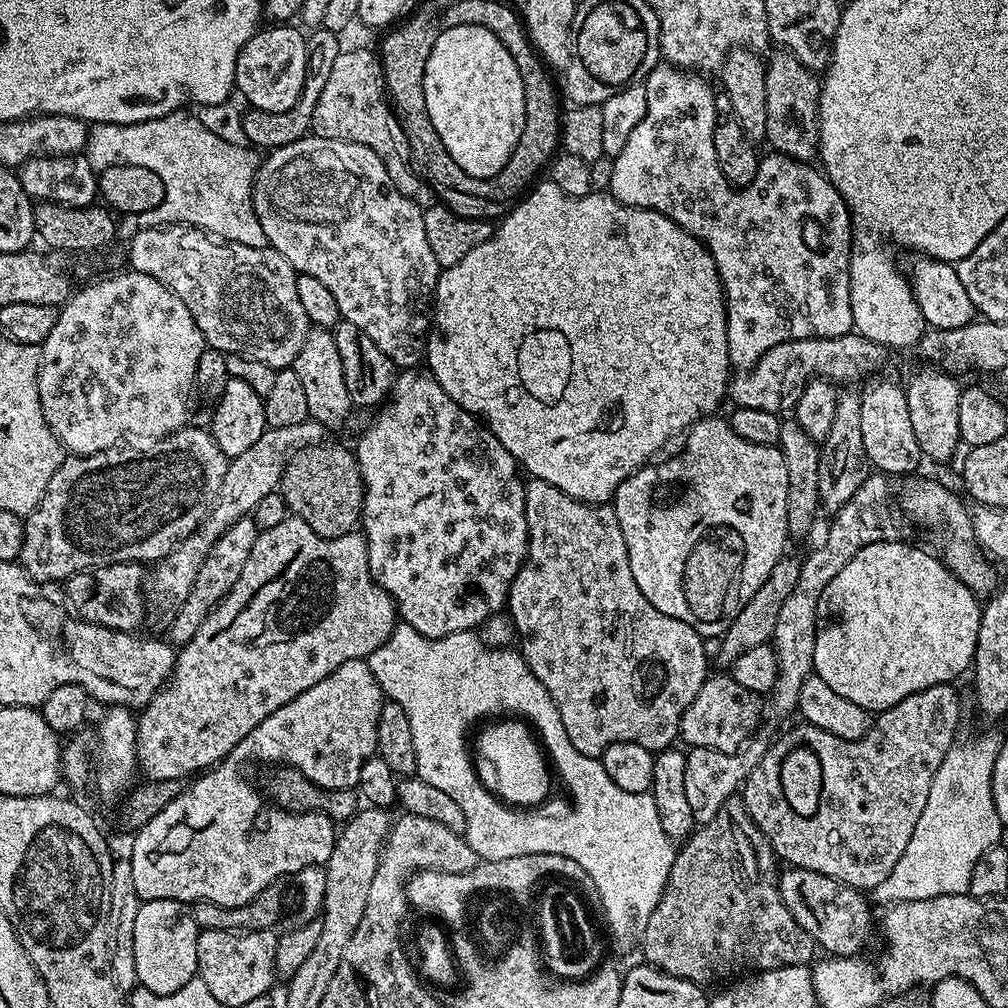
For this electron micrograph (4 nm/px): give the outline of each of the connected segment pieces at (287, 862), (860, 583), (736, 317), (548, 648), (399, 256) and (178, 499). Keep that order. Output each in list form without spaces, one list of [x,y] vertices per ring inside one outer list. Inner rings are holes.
[[[351,660],[338,666],[338,670],[322,678],[322,682],[318,682],[310,690],[298,694],[298,698],[294,698],[286,706],[274,710],[269,718],[263,719],[219,764],[193,779],[196,781],[192,780],[178,798],[174,798],[131,837],[133,840],[130,859],[134,890],[138,890],[141,901],[209,900],[218,906],[233,908],[250,902],[250,898],[256,897],[280,876],[294,876],[310,865],[327,865],[338,835],[333,820],[324,813],[294,814],[280,807],[270,806],[257,822],[262,800],[248,785],[242,771],[254,761],[272,762],[271,764],[283,764],[298,769],[325,790],[355,789],[362,766],[370,757],[377,755],[376,727],[385,703],[386,693],[380,688],[367,660]],[[242,804],[249,808],[248,813],[240,820],[239,808]]]
[[[903,539],[898,540],[883,540],[877,544],[871,544],[866,546],[862,550],[858,550],[858,554],[854,554],[854,558],[850,558],[850,562],[846,562],[846,566],[842,566],[842,570],[838,570],[838,575],[830,581],[830,586],[826,586],[826,590],[822,590],[821,600],[818,602],[817,608],[817,641],[814,643],[814,662],[812,667],[815,675],[822,678],[822,682],[826,682],[826,686],[830,686],[830,690],[834,690],[834,694],[842,694],[842,698],[850,698],[850,702],[854,702],[854,706],[862,706],[869,712],[869,714],[879,714],[892,708],[898,702],[902,702],[906,698],[910,698],[910,694],[918,694],[922,690],[926,690],[930,686],[938,686],[939,684],[946,684],[955,681],[955,676],[960,676],[969,671],[972,666],[972,659],[974,658],[974,650],[976,649],[976,643],[978,642],[978,626],[980,625],[980,613],[982,611],[982,604],[979,600],[977,593],[971,592],[962,581],[948,569],[948,565],[944,563],[943,559],[939,555],[931,556],[928,552],[923,552],[920,548],[915,548],[912,544],[904,544]]]
[[[667,62],[657,64],[654,71],[644,77],[646,118],[634,126],[626,146],[622,146],[622,154],[613,159],[611,195],[632,208],[661,212],[708,247],[728,306],[726,342],[733,369],[752,368],[766,350],[782,342],[849,335],[853,331],[850,310],[853,227],[842,194],[838,194],[819,167],[779,154],[760,160],[754,182],[745,188],[732,187],[718,166],[718,154],[714,154],[714,130],[718,119],[716,96],[703,79],[707,80],[695,71]],[[807,220],[817,220],[820,224],[828,220],[828,249],[825,252],[808,245],[804,237]]]
[[[535,478],[525,483],[524,497],[526,498],[528,553],[524,565],[518,570],[508,591],[506,612],[512,621],[518,644],[520,640],[518,651],[538,678],[538,682],[546,686],[550,698],[558,706],[562,726],[566,726],[566,734],[574,750],[587,756],[600,758],[614,742],[638,742],[638,746],[646,746],[654,754],[673,747],[680,735],[682,716],[687,707],[694,702],[698,690],[702,689],[704,680],[710,675],[708,656],[704,653],[705,637],[699,636],[694,629],[686,626],[686,622],[678,622],[678,618],[670,618],[670,614],[662,614],[662,610],[655,608],[646,598],[646,594],[638,590],[638,582],[634,582],[634,570],[630,570],[630,558],[626,554],[626,538],[622,538],[622,526],[618,526],[615,507],[608,504],[584,504],[558,490],[558,486],[550,486],[550,482],[542,482]]]
[[[309,134],[298,142],[290,142],[290,146],[273,148],[263,157],[260,169],[256,172],[256,182],[252,185],[252,205],[254,214],[258,214],[258,222],[262,222],[262,230],[266,234],[268,243],[274,251],[282,254],[286,262],[296,269],[297,273],[310,278],[318,278],[334,294],[334,302],[338,302],[341,317],[348,320],[362,334],[374,338],[374,346],[386,354],[396,363],[397,369],[412,370],[416,364],[425,359],[428,346],[428,334],[432,327],[434,315],[434,297],[436,294],[436,279],[441,274],[441,266],[434,258],[434,250],[430,250],[430,241],[426,239],[426,222],[424,221],[424,208],[416,205],[417,201],[410,196],[404,196],[390,182],[390,174],[386,174],[386,166],[370,146],[362,146],[358,142],[345,140],[331,140],[325,136]]]
[[[185,426],[179,432],[167,437],[163,441],[164,449],[156,452],[153,456],[144,456],[141,460],[132,460],[129,464],[116,464],[113,468],[100,468],[96,472],[95,463],[90,462],[89,457],[65,455],[64,460],[54,470],[54,478],[50,478],[50,486],[46,486],[46,494],[38,502],[38,506],[24,520],[24,541],[20,551],[18,561],[21,568],[28,571],[28,574],[38,582],[64,582],[68,577],[87,572],[94,568],[105,568],[111,564],[131,564],[133,562],[155,562],[171,552],[181,540],[185,540],[190,533],[199,528],[201,522],[205,520],[212,507],[216,505],[218,494],[222,490],[222,478],[228,469],[229,457],[218,450],[214,442],[211,431],[200,428]]]

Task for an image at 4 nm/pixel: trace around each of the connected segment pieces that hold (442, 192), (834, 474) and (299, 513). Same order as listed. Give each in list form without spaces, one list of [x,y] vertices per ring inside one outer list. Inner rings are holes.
[[[420,8],[412,17],[410,16],[388,30],[393,32],[385,34],[384,41],[381,42],[380,48],[378,47],[378,55],[380,65],[384,67],[386,95],[404,131],[412,168],[427,187],[428,184],[432,187],[432,192],[436,195],[433,197],[452,212],[471,220],[495,221],[509,211],[513,203],[512,197],[516,195],[519,197],[537,179],[535,176],[543,168],[545,171],[549,167],[550,161],[561,147],[561,97],[558,95],[557,85],[556,88],[552,85],[553,73],[540,59],[539,52],[529,40],[521,17],[508,16],[508,12],[504,12],[504,45],[506,50],[510,50],[510,58],[514,58],[514,66],[518,66],[518,78],[522,78],[524,87],[526,102],[524,129],[522,138],[518,138],[518,146],[514,146],[514,154],[510,154],[508,164],[502,166],[498,174],[490,178],[474,178],[466,174],[466,170],[462,170],[462,166],[458,166],[454,158],[450,158],[446,146],[442,146],[442,138],[438,138],[438,130],[434,130],[430,122],[430,110],[426,110],[424,93],[426,62],[442,30],[441,17],[432,8]]]
[[[854,386],[841,387],[836,393],[834,421],[822,444],[818,470],[819,498],[823,511],[828,511],[828,514],[835,514],[839,508],[846,506],[854,491],[870,474],[862,437],[861,398],[861,391]]]
[[[328,443],[311,444],[308,448],[293,451],[284,467],[278,490],[284,495],[284,501],[293,515],[306,522],[319,537],[334,538],[345,536],[359,525],[364,508],[364,479],[355,451],[351,447]]]

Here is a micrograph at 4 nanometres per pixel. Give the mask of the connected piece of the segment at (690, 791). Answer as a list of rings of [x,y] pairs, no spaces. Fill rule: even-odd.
[[[766,722],[739,752],[719,753],[718,750],[692,748],[687,753],[686,798],[690,805],[690,814],[694,814],[697,825],[710,822],[710,818],[714,818],[718,810],[722,810],[724,803],[743,789],[745,780],[760,765],[776,734],[773,724]]]

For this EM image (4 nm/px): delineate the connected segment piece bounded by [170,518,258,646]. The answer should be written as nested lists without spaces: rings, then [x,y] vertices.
[[[245,518],[234,522],[214,542],[210,554],[206,554],[206,562],[202,562],[202,570],[198,570],[198,578],[194,578],[194,586],[190,594],[186,594],[186,602],[171,617],[172,636],[170,640],[173,645],[183,646],[198,634],[202,622],[216,607],[220,605],[220,600],[227,594],[238,578],[242,574],[242,566],[246,566],[246,558],[250,558],[250,550],[254,550],[254,542],[258,535],[256,521],[251,518]]]

